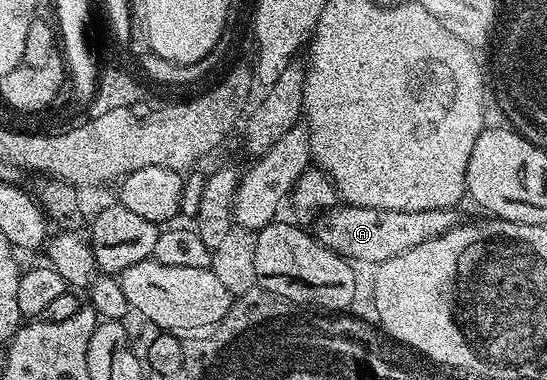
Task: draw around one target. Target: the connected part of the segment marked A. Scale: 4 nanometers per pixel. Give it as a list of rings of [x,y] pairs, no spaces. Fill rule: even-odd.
[[[343,203],[341,206],[325,209],[317,217],[319,220],[316,239],[325,248],[330,248],[331,251],[346,257],[351,262],[359,260],[362,264],[377,266],[388,258],[396,258],[396,254],[404,254],[412,250],[412,246],[420,246],[420,242],[428,242],[428,238],[436,238],[452,230],[460,222],[458,211],[457,207],[452,207],[401,212],[379,208],[358,208],[354,204]]]

